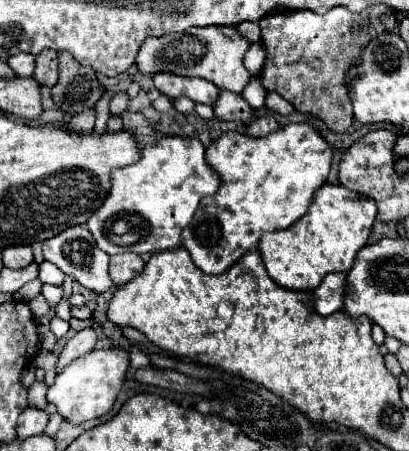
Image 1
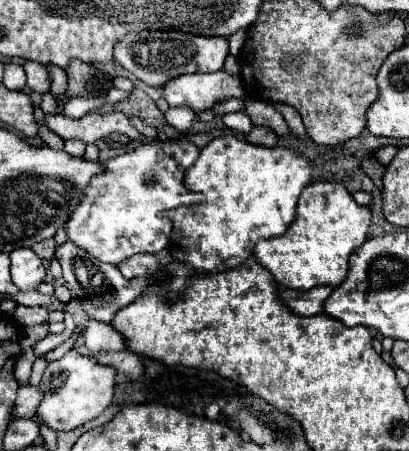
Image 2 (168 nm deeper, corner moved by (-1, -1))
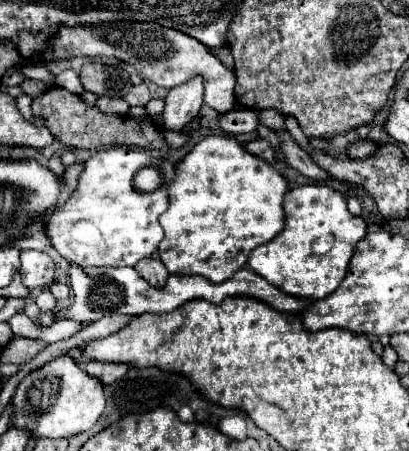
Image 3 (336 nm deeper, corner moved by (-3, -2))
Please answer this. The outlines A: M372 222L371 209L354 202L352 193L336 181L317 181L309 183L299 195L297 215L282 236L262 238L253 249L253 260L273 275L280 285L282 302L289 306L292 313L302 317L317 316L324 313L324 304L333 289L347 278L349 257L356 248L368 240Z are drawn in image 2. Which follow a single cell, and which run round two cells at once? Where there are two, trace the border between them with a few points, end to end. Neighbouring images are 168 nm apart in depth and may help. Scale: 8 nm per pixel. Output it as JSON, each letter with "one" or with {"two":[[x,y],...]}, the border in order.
{"A":{"two":[[280,287],[306,290],[316,285],[328,284],[333,288]]}}

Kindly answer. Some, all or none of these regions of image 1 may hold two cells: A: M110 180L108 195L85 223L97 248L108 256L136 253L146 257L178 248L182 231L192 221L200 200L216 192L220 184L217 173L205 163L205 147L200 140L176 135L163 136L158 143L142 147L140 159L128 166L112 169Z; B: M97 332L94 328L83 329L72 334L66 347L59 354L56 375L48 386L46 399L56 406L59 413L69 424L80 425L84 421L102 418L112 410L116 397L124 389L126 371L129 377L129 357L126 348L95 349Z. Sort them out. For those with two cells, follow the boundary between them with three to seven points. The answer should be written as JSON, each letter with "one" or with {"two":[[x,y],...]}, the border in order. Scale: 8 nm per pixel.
{"A":"one","B":{"two":[[95,349],[77,356],[56,374]]}}

